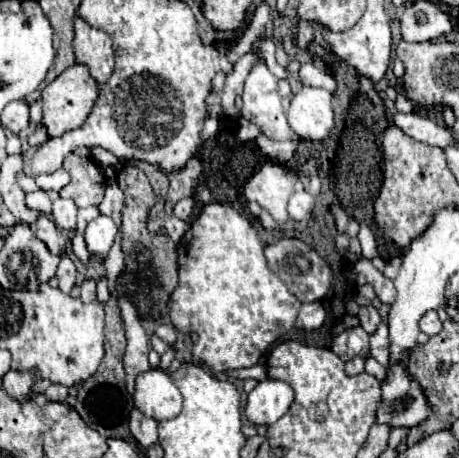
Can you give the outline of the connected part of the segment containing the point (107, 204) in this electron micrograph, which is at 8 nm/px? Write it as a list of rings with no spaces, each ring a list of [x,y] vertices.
[[[110,182],[108,188],[106,188],[106,196],[104,196],[104,200],[102,200],[102,204],[98,208],[100,208],[102,214],[106,214],[106,216],[114,218],[116,222],[120,222],[122,206],[124,206],[124,194],[118,188],[116,182]]]

